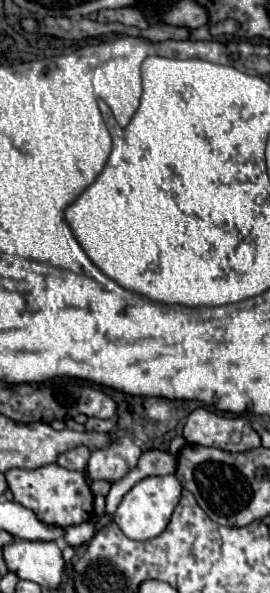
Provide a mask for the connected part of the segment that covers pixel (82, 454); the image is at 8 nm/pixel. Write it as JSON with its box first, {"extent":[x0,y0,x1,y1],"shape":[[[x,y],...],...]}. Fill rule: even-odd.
{"extent":[58,446,90,470],"shape":[[[78,446],[70,452],[64,452],[58,458],[58,464],[62,468],[68,468],[68,470],[84,470],[88,464],[88,458],[90,458],[90,450],[86,446]]]}

